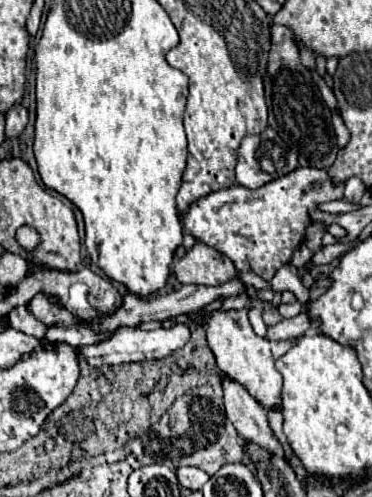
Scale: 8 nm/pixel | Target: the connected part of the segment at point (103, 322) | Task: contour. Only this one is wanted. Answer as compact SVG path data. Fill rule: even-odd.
M238 277L226 281L226 283L218 285L218 287L182 285L182 289L172 291L172 293L168 293L164 297L154 297L154 299L136 297L136 295L128 293L128 295L124 295L122 307L112 317L100 317L96 323L92 323L92 329L96 329L96 331L108 331L108 329L114 331L114 327L138 327L138 325L148 323L148 321L164 321L164 319L172 319L172 317L178 317L178 315L184 315L184 313L204 309L206 305L214 303L216 299L228 299L228 297L236 297L236 295L246 295L246 285Z

